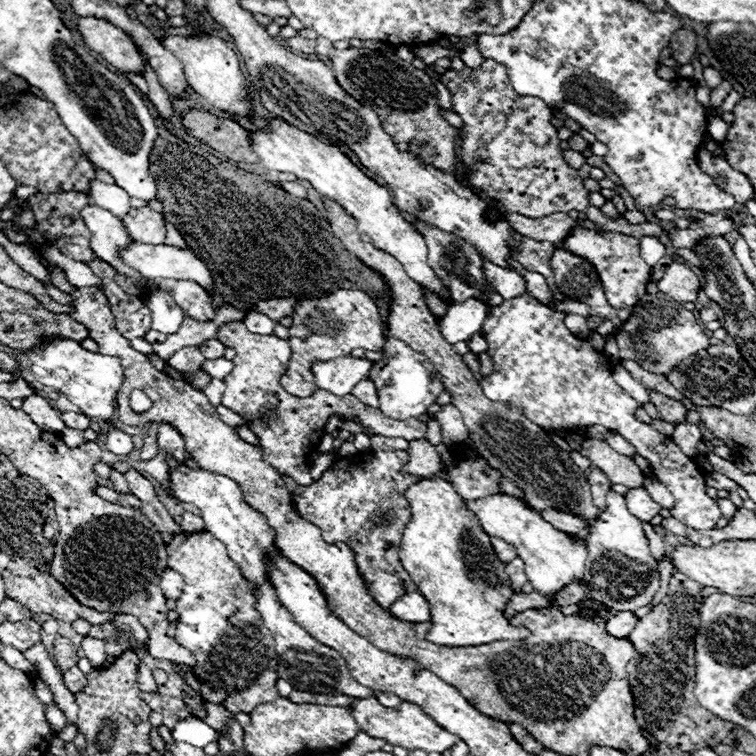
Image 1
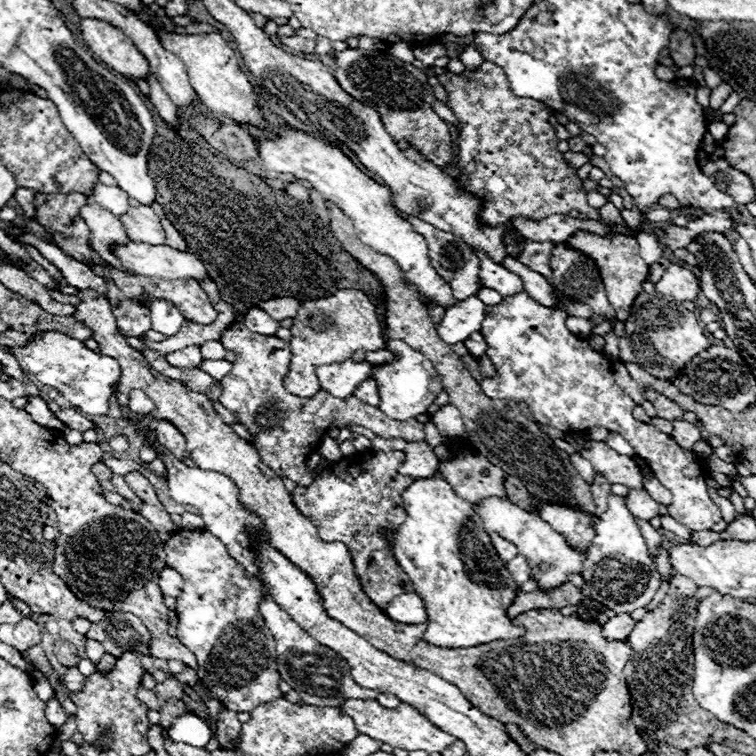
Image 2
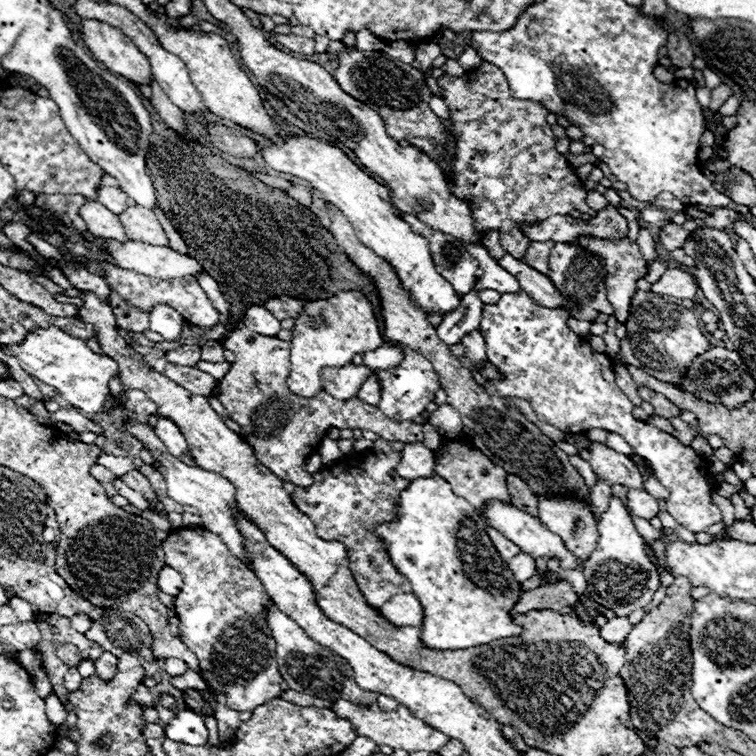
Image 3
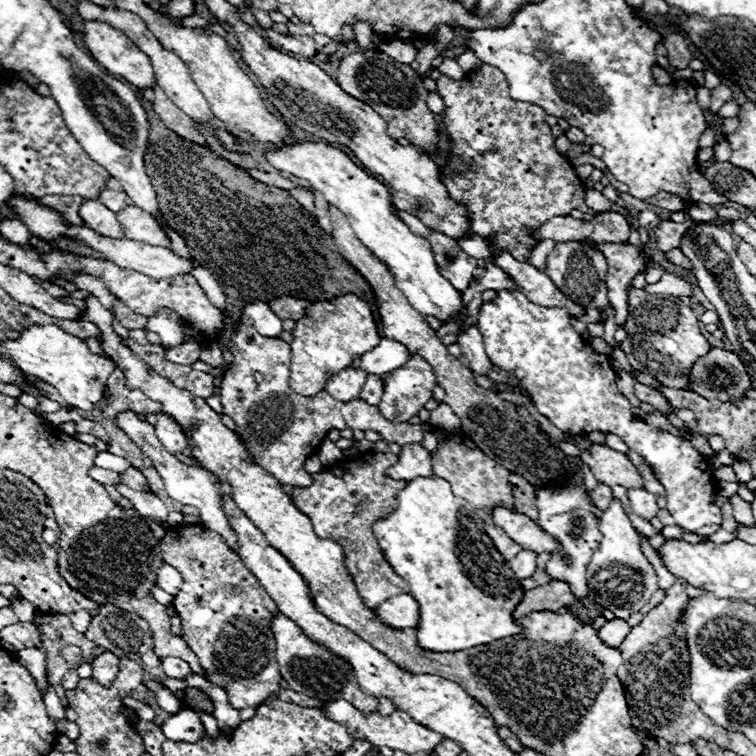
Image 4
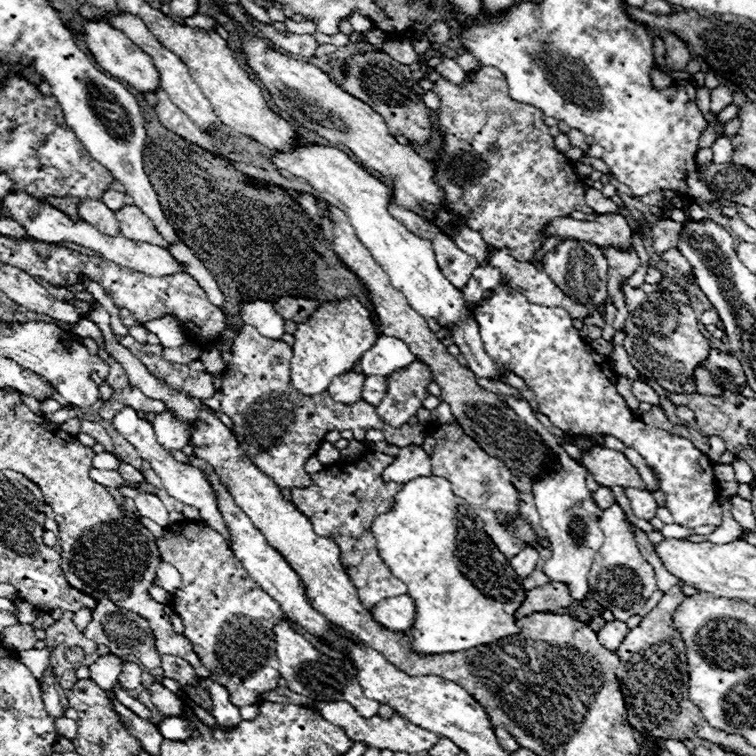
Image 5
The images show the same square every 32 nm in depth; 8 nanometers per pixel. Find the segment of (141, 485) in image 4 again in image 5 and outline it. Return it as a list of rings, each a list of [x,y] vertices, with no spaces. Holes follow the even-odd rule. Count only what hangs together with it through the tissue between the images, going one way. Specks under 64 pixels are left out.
[[[124,462],[124,464],[120,464],[118,472],[120,472],[120,474],[122,474],[122,478],[124,478],[124,480],[128,480],[128,482],[144,482],[144,476],[142,476],[142,472],[138,472],[136,468],[128,466],[126,462]]]

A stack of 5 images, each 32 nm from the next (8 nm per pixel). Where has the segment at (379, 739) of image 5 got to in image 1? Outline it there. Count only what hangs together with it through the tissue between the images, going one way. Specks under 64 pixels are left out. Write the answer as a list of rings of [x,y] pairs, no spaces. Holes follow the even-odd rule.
[[[366,698],[366,700],[352,700],[352,704],[348,706],[348,712],[356,720],[358,728],[364,730],[368,736],[382,738],[388,744],[402,746],[406,750],[424,750],[428,754],[430,752],[442,754],[444,750],[448,750],[452,744],[458,742],[458,736],[446,732],[444,728],[438,728],[438,724],[434,724],[434,720],[430,720],[430,716],[426,716],[414,704],[402,702],[398,708],[384,708],[382,704],[378,704],[376,698]]]

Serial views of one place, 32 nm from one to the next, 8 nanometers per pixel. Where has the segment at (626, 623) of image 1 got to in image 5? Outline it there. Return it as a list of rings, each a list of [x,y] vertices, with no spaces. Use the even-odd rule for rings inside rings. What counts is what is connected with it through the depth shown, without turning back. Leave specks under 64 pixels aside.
[[[618,620],[606,622],[606,626],[602,626],[600,632],[598,632],[598,642],[606,650],[618,650],[618,646],[624,640],[626,632],[628,632],[628,626],[624,622],[618,622]]]

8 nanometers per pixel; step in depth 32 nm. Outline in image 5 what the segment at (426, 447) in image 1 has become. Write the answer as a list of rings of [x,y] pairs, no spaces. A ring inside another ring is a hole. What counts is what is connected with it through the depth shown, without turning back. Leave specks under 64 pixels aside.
[[[402,448],[390,468],[382,472],[384,482],[410,482],[418,476],[430,476],[430,456],[422,448]]]

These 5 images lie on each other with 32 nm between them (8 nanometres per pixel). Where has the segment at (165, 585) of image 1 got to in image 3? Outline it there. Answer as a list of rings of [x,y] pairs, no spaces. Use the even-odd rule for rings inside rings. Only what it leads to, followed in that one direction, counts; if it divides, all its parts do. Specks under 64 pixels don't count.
[[[166,566],[166,568],[162,568],[162,570],[158,572],[158,588],[160,588],[162,592],[166,592],[166,594],[170,594],[170,596],[178,596],[182,584],[184,584],[184,580],[182,580],[182,576],[180,576],[174,568]]]

